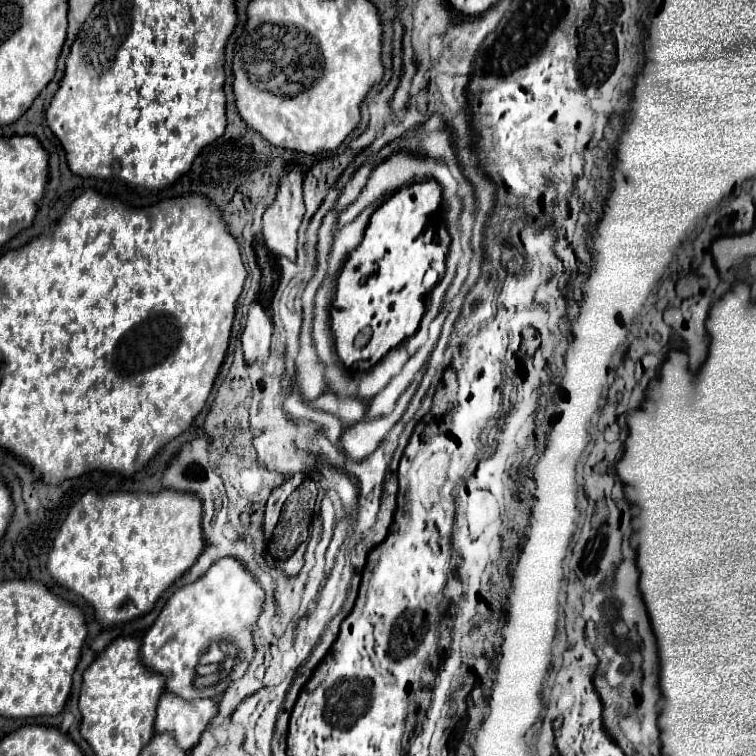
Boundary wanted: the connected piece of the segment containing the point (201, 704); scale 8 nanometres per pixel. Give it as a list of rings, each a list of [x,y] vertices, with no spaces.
[[[161,694],[157,702],[157,716],[155,716],[155,732],[157,734],[171,734],[177,746],[189,752],[201,738],[201,732],[217,714],[217,704],[211,698],[199,700],[183,700],[175,694]]]

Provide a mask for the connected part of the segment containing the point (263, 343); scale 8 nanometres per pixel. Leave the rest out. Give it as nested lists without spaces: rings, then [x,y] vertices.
[[[253,300],[249,306],[249,314],[247,314],[247,322],[243,328],[243,352],[245,352],[245,360],[249,364],[253,364],[255,360],[263,362],[269,356],[269,344],[271,344],[271,318],[267,314],[267,310],[263,308],[263,304],[259,300]]]

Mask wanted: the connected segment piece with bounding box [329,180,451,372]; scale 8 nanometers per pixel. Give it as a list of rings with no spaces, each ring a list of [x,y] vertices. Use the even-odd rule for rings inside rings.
[[[429,180],[397,190],[371,214],[361,244],[347,256],[329,310],[335,352],[347,370],[369,370],[389,350],[417,332],[427,300],[423,276],[433,268],[439,278],[443,278],[445,256],[451,240],[445,224],[437,220],[439,206],[441,188],[437,182]],[[365,326],[373,328],[373,336],[363,350],[357,350],[353,340]]]

